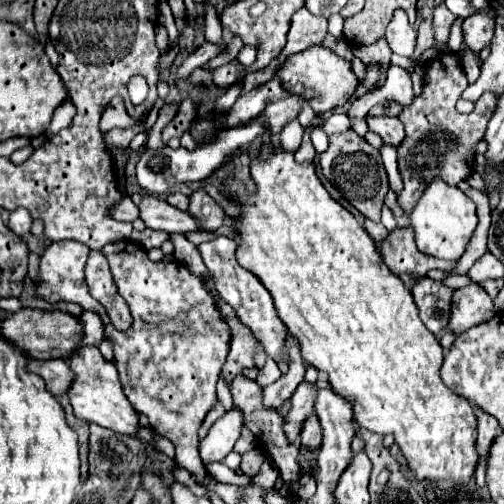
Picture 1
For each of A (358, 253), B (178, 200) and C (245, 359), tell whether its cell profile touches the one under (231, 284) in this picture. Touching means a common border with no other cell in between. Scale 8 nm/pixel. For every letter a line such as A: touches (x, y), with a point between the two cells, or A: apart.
A: touches (262, 286)
B: apart
C: touches (241, 322)

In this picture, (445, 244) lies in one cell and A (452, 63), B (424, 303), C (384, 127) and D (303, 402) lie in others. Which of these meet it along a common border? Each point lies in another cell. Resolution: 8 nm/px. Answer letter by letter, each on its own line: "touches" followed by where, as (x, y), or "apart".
A: touches (426, 186)
B: apart
C: apart
D: apart

